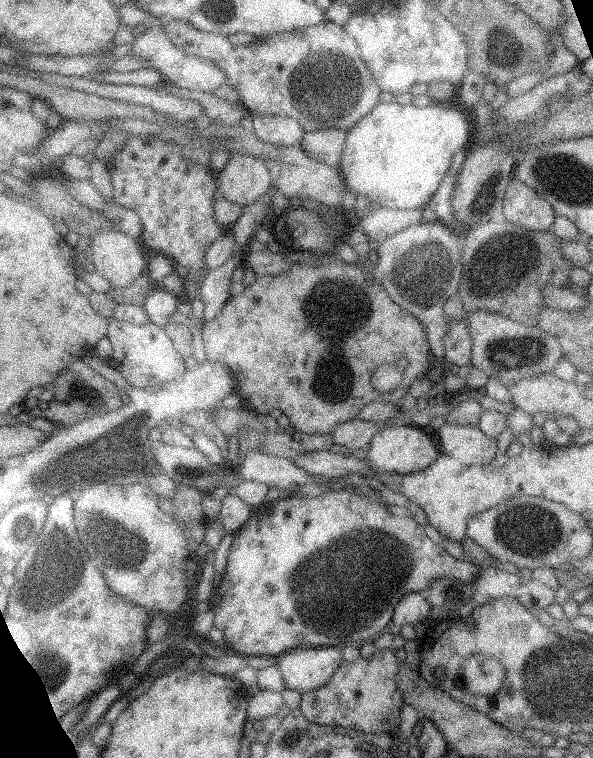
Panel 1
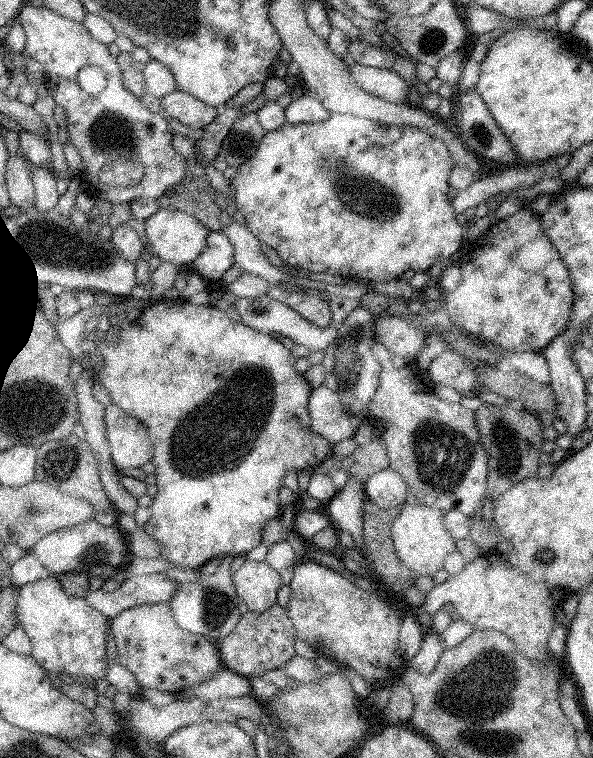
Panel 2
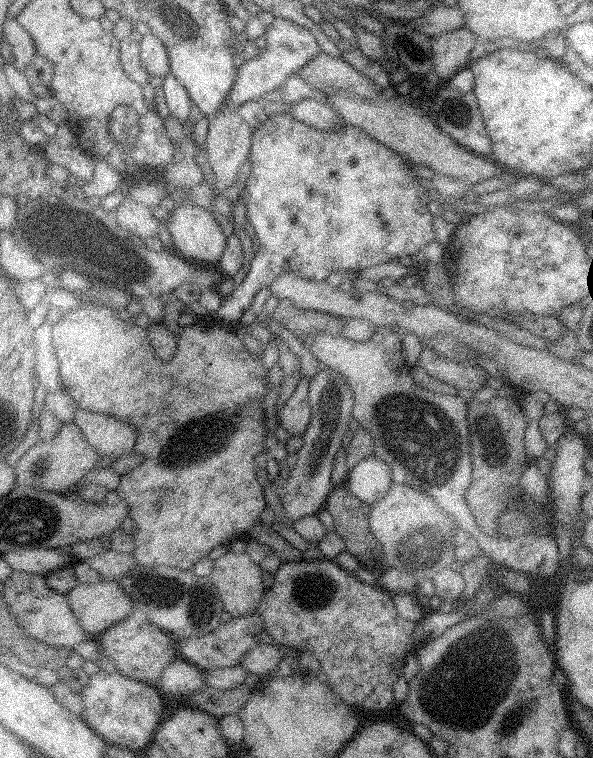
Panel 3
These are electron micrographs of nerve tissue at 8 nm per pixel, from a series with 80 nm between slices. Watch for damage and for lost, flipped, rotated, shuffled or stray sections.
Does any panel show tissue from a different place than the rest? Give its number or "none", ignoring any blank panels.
none

